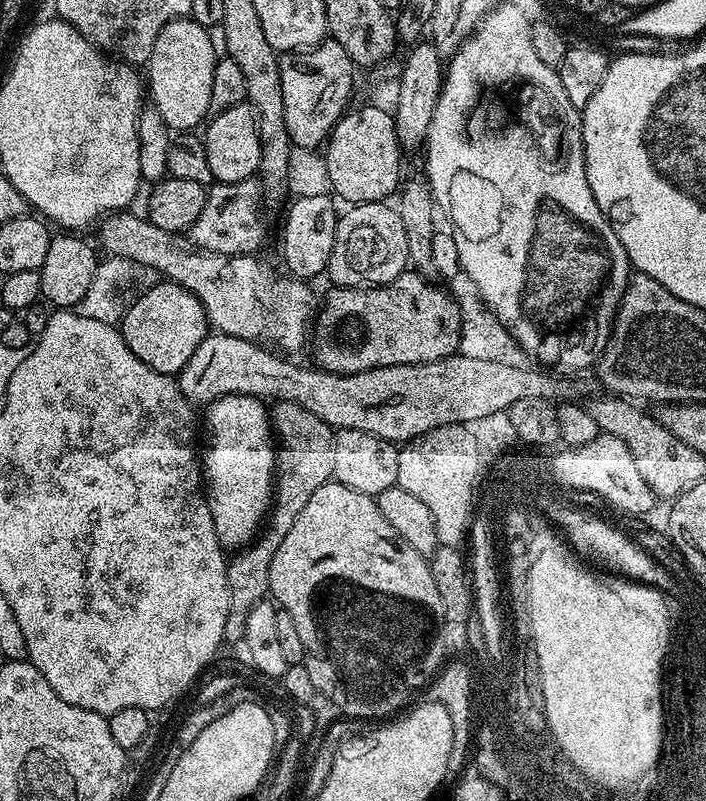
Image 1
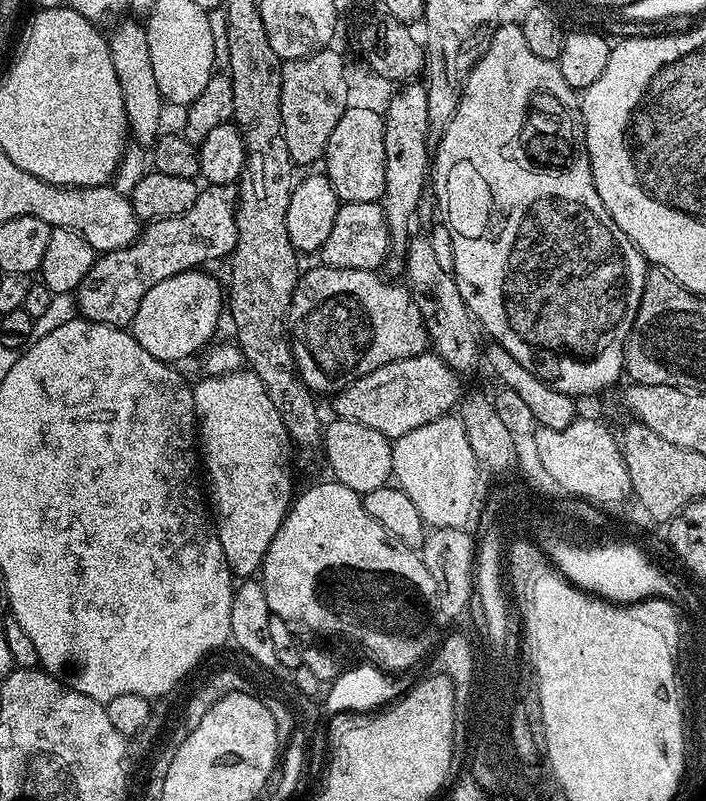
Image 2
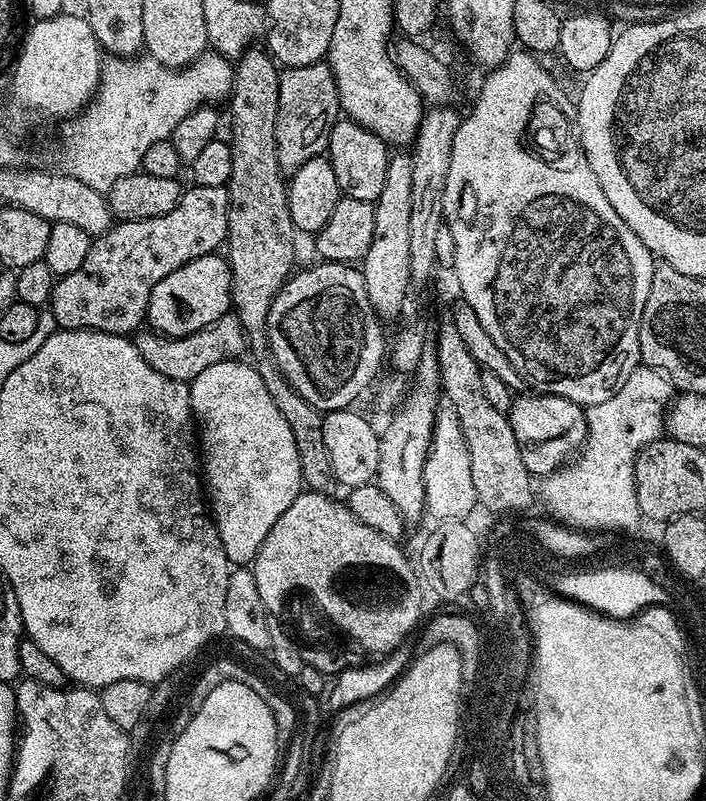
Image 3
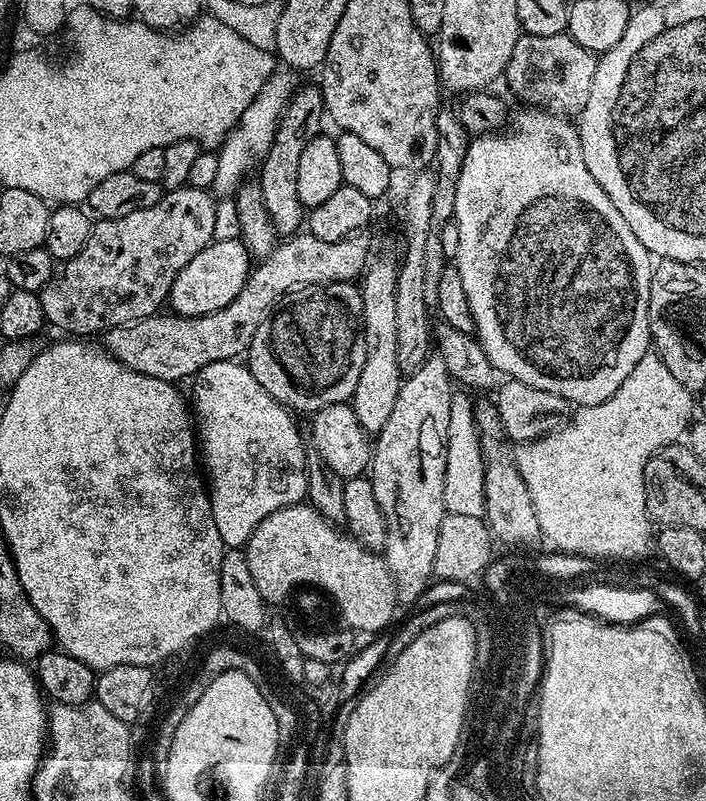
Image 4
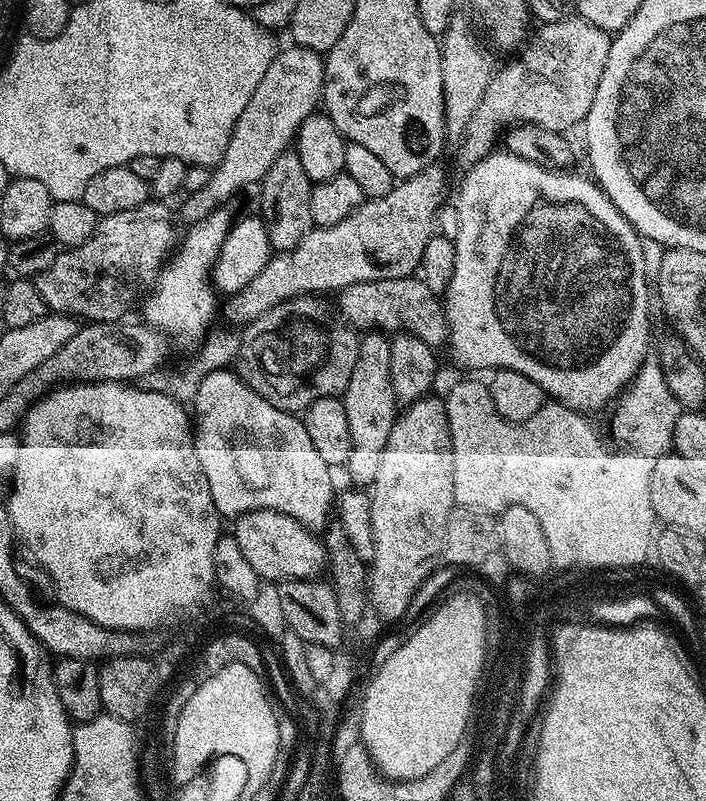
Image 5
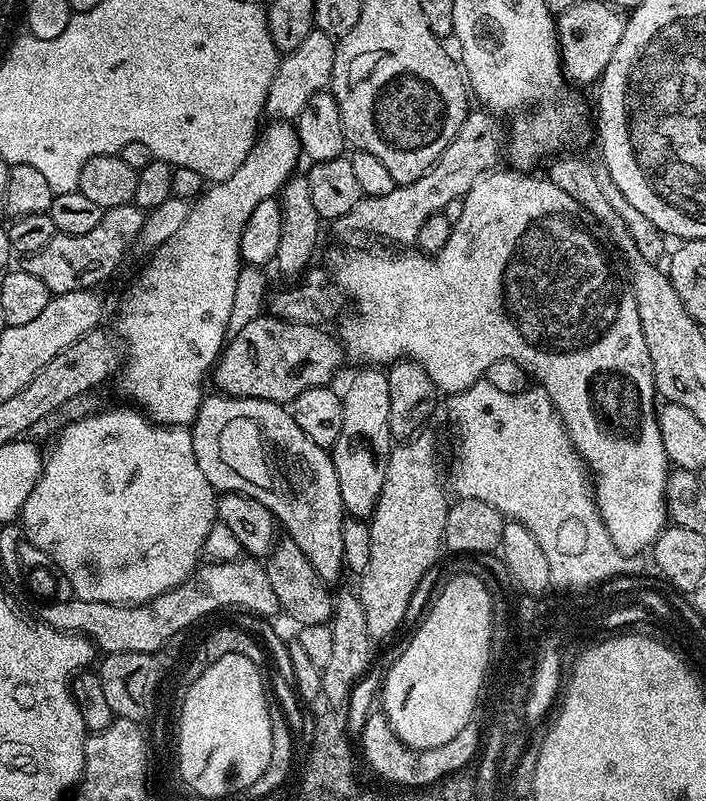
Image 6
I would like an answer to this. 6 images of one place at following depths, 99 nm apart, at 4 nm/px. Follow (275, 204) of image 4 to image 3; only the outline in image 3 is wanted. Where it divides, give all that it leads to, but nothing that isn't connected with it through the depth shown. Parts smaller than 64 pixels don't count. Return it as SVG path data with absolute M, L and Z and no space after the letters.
M321 62L310 66L284 68L280 72L278 114L276 115L276 125L274 126L274 138L276 139L278 166L285 177L292 177L304 163L310 162L310 158L323 156L327 153L330 130L340 115L338 90L334 82L334 74L328 69L327 63Z

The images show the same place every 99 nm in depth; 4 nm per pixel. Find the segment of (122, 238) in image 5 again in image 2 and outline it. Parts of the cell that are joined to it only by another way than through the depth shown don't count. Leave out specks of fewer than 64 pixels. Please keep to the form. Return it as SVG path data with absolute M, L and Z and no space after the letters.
M209 184L196 194L194 206L186 214L145 223L138 239L122 250L97 255L86 278L74 293L81 317L111 328L127 329L150 286L158 286L174 274L208 266L211 260L231 257L236 249L236 184Z

